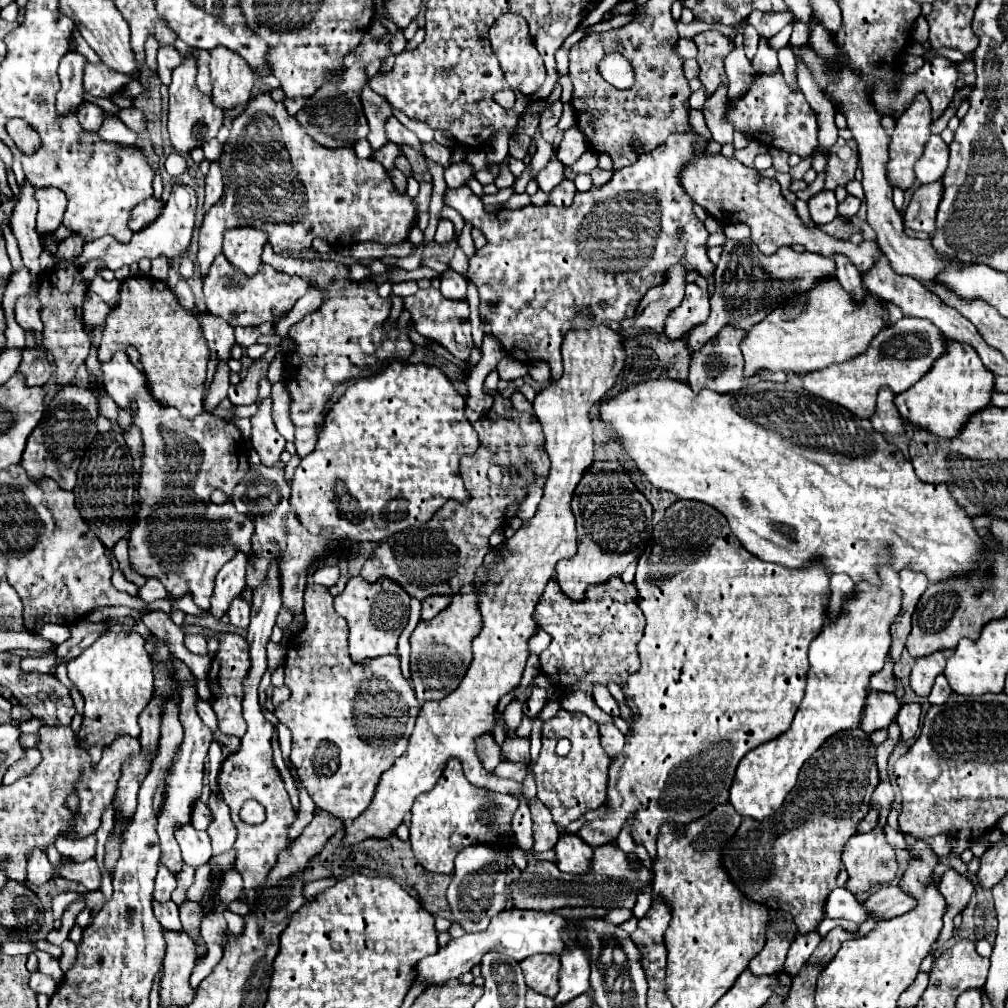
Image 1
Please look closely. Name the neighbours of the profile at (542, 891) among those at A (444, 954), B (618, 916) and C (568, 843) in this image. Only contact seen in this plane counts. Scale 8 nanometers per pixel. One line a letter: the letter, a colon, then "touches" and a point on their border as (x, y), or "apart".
A: touches (536, 909)
B: touches (620, 907)
C: touches (575, 872)

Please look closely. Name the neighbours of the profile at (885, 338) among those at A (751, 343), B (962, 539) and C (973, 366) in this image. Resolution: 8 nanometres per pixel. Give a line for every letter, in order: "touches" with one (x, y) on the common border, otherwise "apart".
A: touches (851, 357)
B: touches (835, 403)
C: touches (927, 371)

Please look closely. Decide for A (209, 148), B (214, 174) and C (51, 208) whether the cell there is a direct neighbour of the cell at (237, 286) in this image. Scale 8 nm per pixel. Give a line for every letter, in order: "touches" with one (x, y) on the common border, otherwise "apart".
A: apart
B: apart
C: apart

